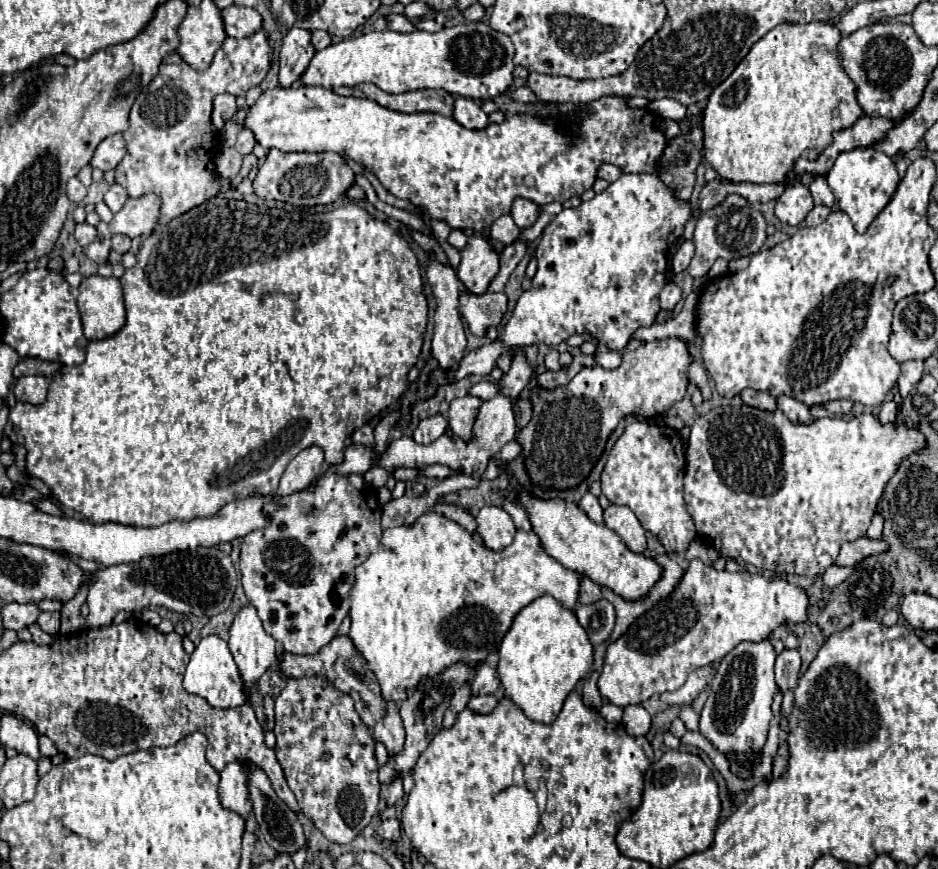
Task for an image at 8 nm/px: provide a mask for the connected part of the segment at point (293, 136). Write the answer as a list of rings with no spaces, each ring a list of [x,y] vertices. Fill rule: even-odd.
[[[278,86],[274,90],[266,90],[258,98],[258,102],[248,110],[248,118],[246,118],[244,126],[252,128],[252,132],[256,134],[258,144],[262,144],[266,150],[278,148],[282,152],[338,152],[342,156],[348,156],[354,162],[364,164],[366,168],[370,168],[378,176],[378,180],[386,186],[386,190],[390,194],[394,194],[396,198],[404,198],[404,200],[410,200],[414,206],[426,208],[428,214],[430,214],[430,218],[442,220],[450,228],[458,228],[458,230],[466,230],[466,232],[476,232],[476,230],[488,230],[496,218],[508,214],[510,206],[512,206],[512,200],[518,198],[518,196],[528,198],[528,200],[532,200],[538,206],[544,206],[544,204],[550,204],[550,202],[566,202],[572,196],[580,196],[584,190],[592,188],[592,184],[596,180],[596,168],[602,162],[610,162],[610,164],[618,166],[622,172],[630,172],[630,174],[640,174],[640,172],[654,174],[656,172],[656,160],[660,158],[660,152],[664,150],[666,136],[658,130],[656,118],[650,112],[646,112],[644,108],[628,108],[626,106],[626,98],[616,98],[616,96],[604,96],[600,100],[594,100],[594,102],[588,104],[588,110],[590,110],[590,116],[584,112],[584,118],[582,118],[582,138],[576,140],[576,142],[572,142],[564,132],[558,130],[556,118],[538,120],[532,114],[516,114],[512,118],[506,118],[502,124],[490,124],[484,130],[468,130],[468,128],[456,124],[454,118],[446,118],[446,116],[432,114],[432,112],[430,114],[402,114],[402,112],[394,112],[394,110],[382,108],[380,104],[376,104],[372,100],[362,100],[362,98],[352,98],[352,96],[350,98],[338,96],[332,90],[326,90],[326,88],[320,88],[320,86],[292,86],[292,88],[280,88]]]

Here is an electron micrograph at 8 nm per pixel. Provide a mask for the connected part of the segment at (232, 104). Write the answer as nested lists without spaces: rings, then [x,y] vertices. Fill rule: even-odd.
[[[218,94],[214,98],[214,110],[212,110],[212,124],[216,124],[218,130],[222,130],[224,122],[230,120],[236,112],[236,96],[232,94]]]

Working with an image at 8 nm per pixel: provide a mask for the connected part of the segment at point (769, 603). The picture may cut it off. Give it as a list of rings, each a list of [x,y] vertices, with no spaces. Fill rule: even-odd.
[[[692,560],[678,588],[608,646],[598,692],[620,708],[642,704],[652,694],[678,690],[690,672],[718,662],[740,642],[762,642],[778,626],[806,620],[808,594],[800,586],[748,570],[718,572],[702,560]]]

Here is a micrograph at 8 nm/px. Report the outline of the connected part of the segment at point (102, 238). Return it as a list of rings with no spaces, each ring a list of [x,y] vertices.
[[[100,222],[98,224],[98,236],[92,244],[88,244],[84,248],[84,254],[90,260],[102,264],[102,262],[108,262],[108,252],[110,252],[110,232],[108,232],[108,226],[104,222]]]

